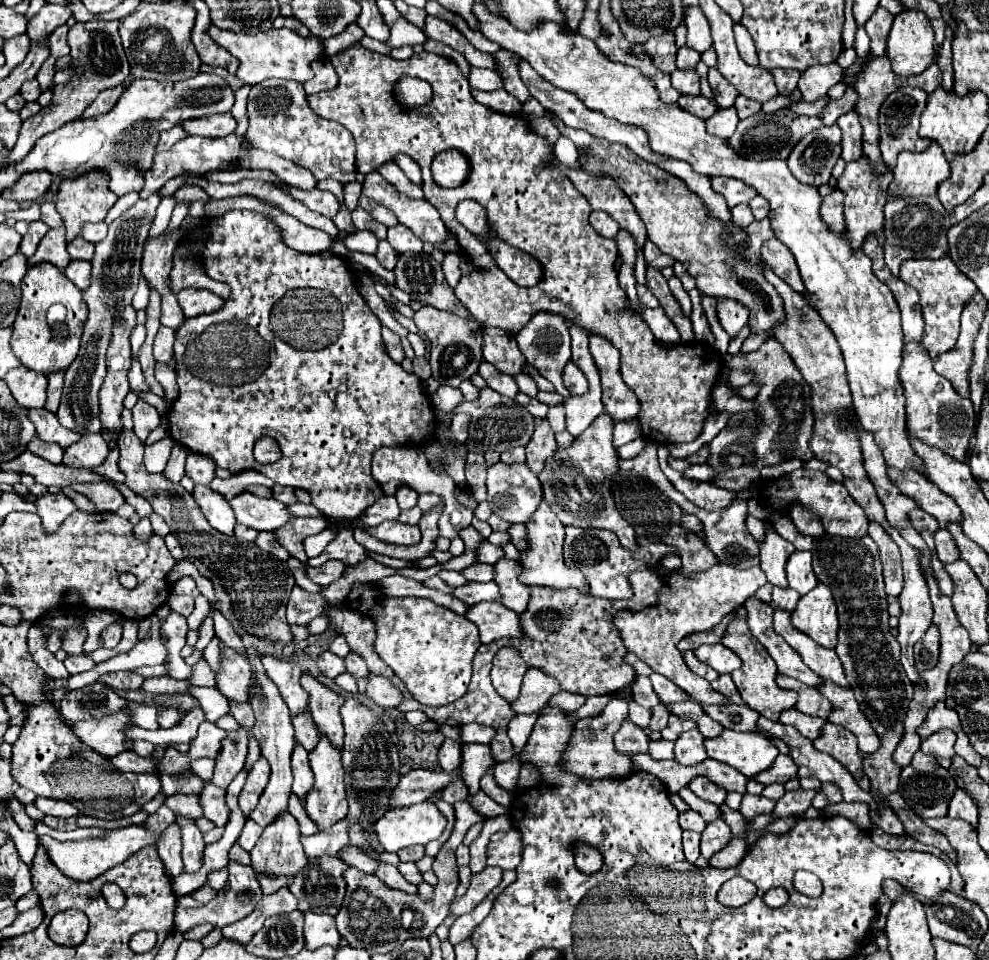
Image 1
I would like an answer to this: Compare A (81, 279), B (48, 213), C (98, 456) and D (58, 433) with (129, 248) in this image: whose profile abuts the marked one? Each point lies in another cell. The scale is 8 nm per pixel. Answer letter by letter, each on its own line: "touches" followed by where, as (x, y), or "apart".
A: touches (90, 277)
B: apart
C: touches (91, 432)
D: touches (67, 426)

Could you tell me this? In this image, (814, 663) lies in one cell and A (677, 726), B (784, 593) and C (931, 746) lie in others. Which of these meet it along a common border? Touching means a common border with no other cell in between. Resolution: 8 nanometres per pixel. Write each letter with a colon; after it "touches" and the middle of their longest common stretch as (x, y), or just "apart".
A: apart
B: touches (783, 609)
C: apart

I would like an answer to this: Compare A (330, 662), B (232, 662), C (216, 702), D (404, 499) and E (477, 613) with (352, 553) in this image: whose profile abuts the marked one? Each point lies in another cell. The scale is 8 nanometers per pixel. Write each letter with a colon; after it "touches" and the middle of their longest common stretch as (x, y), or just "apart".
A: apart
B: apart
C: apart
D: apart
E: apart

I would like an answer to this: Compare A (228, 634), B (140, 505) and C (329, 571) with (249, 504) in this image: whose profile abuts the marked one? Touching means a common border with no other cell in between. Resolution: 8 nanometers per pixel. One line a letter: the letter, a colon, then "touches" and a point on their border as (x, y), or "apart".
A: apart
B: apart
C: apart

